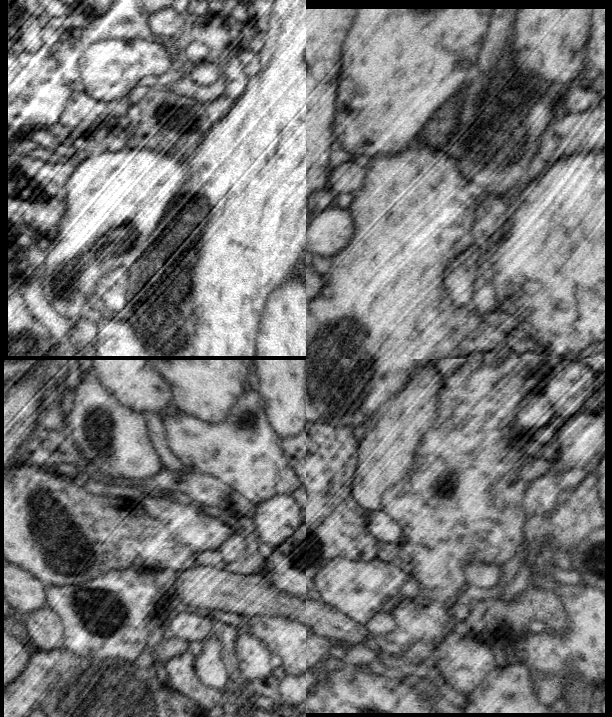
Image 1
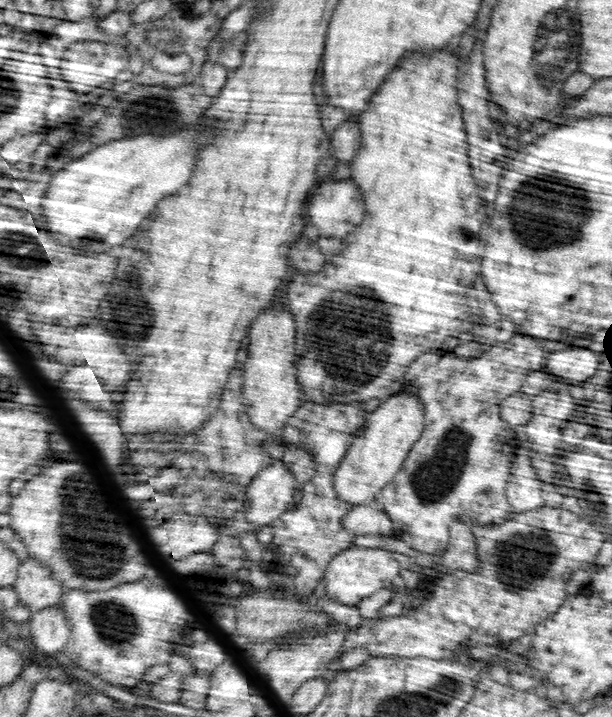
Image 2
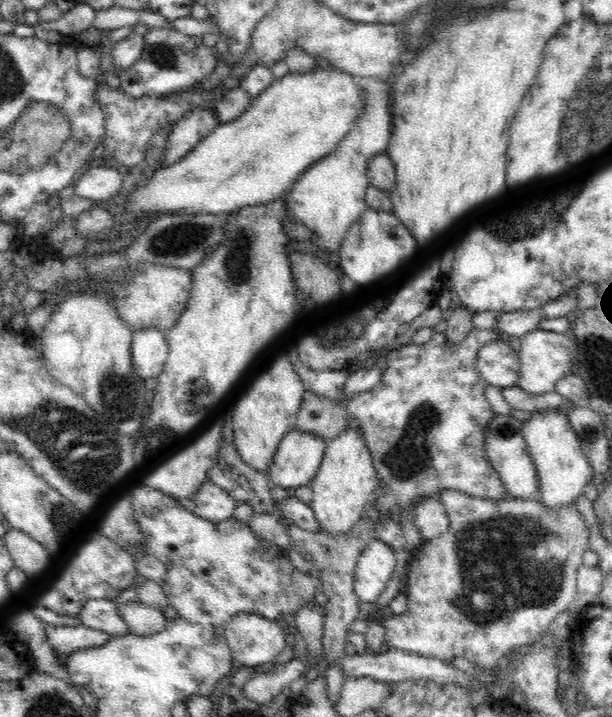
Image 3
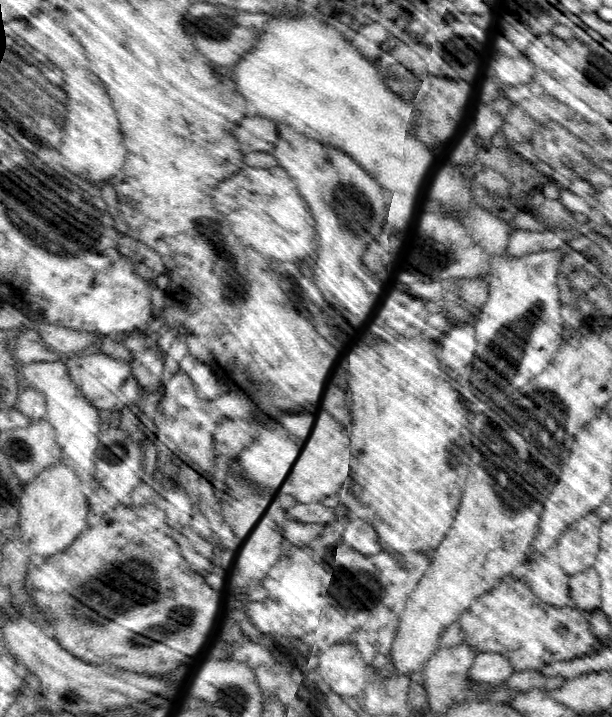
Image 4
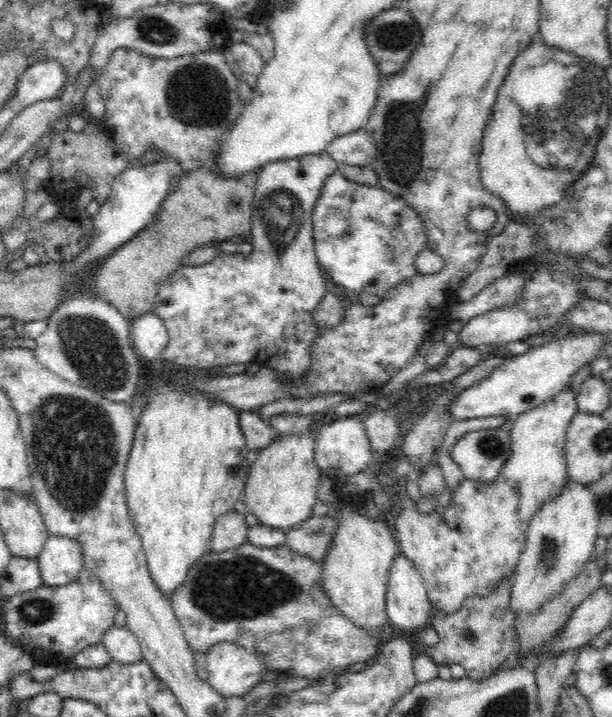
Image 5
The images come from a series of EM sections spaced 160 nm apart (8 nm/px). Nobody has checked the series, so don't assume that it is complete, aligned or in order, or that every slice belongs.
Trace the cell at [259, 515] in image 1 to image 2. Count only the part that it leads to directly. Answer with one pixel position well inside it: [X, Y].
[271, 495]

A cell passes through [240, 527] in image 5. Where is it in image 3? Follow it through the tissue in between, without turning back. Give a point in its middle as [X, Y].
[213, 503]

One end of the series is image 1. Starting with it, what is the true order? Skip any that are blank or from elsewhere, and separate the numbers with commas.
1, 2, 3, 4, 5

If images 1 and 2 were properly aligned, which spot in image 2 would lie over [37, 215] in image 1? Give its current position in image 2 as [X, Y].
[1, 264]

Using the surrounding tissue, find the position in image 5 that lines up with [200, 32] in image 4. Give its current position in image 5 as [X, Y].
[392, 39]

